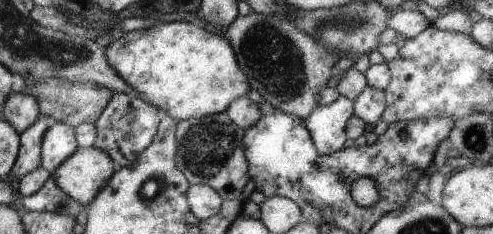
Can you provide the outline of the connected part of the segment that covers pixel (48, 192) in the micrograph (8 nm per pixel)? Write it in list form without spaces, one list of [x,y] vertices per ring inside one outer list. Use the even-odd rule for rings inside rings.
[[[54,175],[37,193],[23,197],[23,204],[28,211],[50,211],[76,218],[84,210],[84,205],[70,198],[57,184]]]

